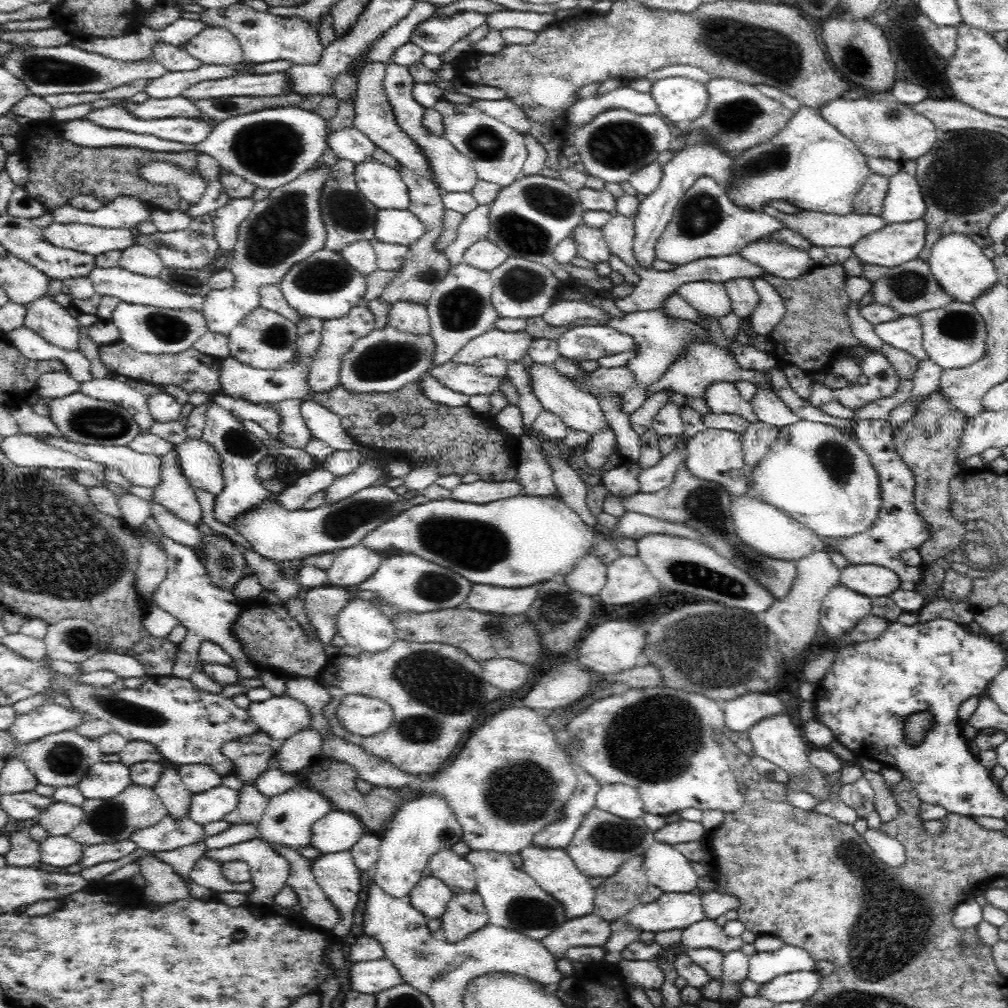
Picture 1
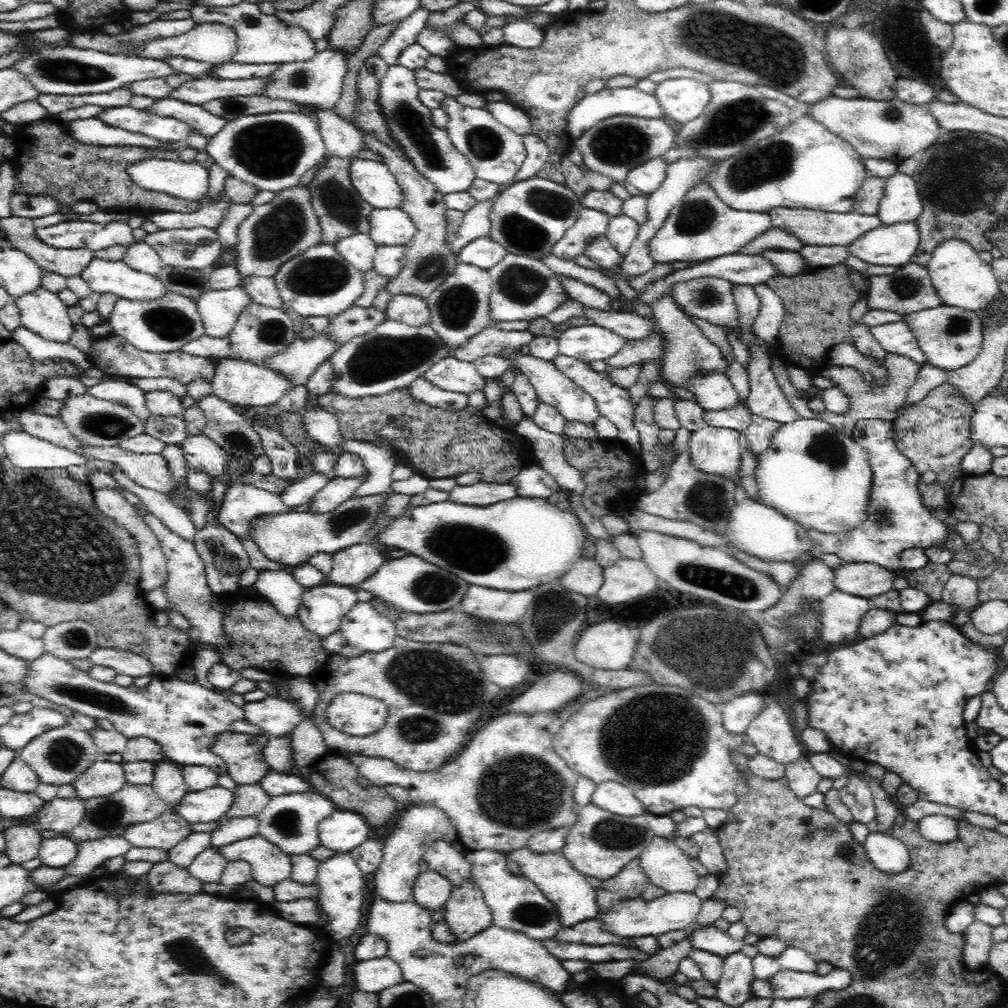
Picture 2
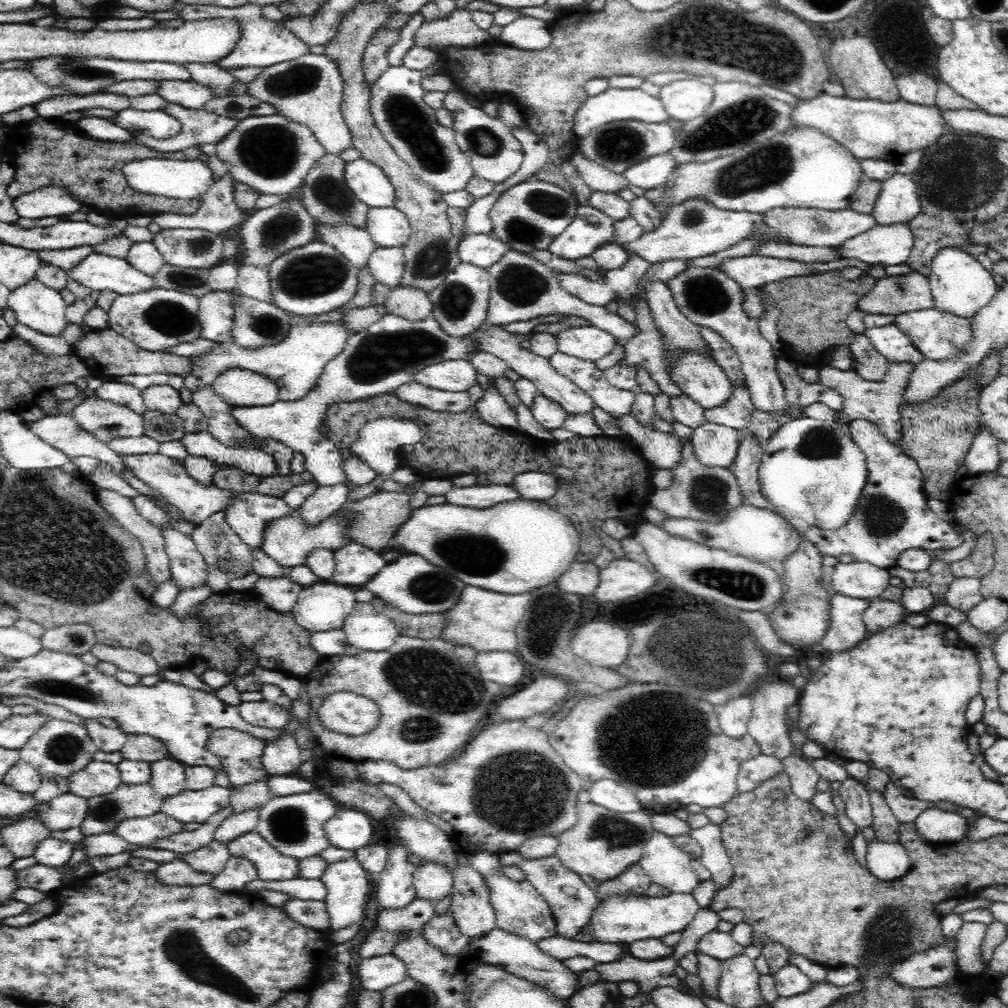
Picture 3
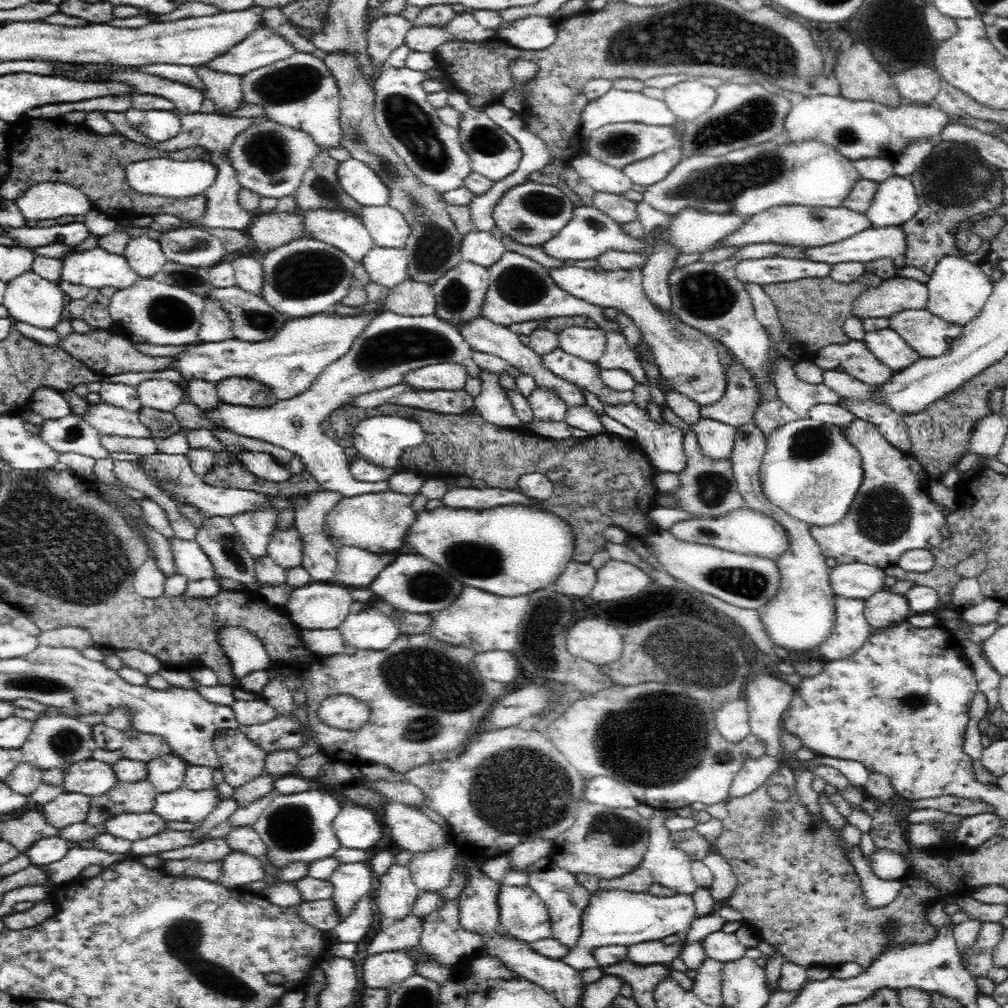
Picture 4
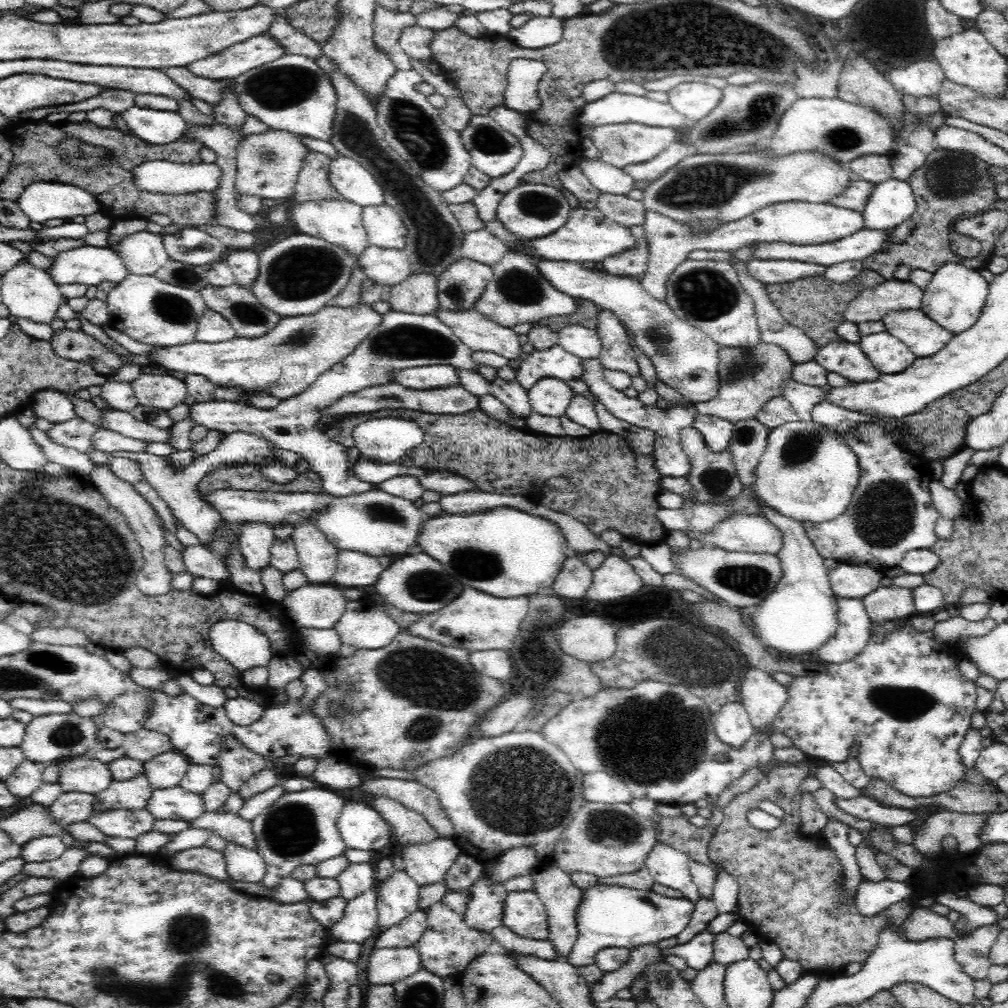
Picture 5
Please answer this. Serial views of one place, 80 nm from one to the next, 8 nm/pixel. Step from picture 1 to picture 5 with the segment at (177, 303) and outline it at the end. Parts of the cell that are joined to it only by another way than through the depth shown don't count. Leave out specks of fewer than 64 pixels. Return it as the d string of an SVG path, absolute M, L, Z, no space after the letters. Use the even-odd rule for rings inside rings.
M82 245L61 252L54 258L49 275L56 284L100 286L103 282L120 284L130 274L120 255L110 247Z

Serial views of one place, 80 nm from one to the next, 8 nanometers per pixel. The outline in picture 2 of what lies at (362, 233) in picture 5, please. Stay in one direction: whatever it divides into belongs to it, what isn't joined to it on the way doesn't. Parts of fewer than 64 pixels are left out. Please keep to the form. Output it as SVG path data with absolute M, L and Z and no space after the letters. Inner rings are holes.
M358 234L343 238L335 244L335 249L363 273L373 269L373 258L377 244L369 234Z

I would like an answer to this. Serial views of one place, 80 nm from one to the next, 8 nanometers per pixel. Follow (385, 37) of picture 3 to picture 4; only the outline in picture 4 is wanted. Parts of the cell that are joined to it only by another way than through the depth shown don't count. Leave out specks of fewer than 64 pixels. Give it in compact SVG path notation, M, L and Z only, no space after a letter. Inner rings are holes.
M381 15L367 32L367 54L375 70L387 66L390 54L405 42L411 24L398 15Z

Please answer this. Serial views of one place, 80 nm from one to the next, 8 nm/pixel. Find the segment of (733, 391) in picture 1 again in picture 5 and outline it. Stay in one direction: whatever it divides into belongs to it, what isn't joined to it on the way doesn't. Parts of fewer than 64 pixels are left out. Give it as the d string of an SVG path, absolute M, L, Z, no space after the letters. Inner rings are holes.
M535 261L542 276L560 292L576 300L593 302L600 310L612 310L623 326L635 334L637 346L655 364L659 380L693 404L712 400L719 391L719 344L705 332L682 320L667 303L649 296L640 278L616 276L582 267L581 263Z

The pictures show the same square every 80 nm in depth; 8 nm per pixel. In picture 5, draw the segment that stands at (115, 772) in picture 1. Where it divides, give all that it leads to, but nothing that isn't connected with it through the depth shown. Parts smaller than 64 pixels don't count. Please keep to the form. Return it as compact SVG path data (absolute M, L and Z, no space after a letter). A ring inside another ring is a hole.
M90 756L64 762L59 783L63 792L83 792L98 794L113 781L108 764L103 764Z

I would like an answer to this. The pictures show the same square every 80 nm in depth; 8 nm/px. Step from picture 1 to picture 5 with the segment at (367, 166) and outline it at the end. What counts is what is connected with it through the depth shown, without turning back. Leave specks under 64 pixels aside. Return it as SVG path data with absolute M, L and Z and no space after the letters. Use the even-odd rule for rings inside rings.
M344 156L332 160L328 178L347 201L361 207L377 207L385 203L383 188L376 177L356 160Z

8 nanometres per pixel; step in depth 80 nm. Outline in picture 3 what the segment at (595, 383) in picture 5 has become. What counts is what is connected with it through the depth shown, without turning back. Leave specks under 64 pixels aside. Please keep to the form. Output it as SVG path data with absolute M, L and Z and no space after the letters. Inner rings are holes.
M632 413L623 419L617 420L621 432L629 434L632 446L641 453L643 458L653 464L656 469L671 468L680 460L682 445L676 437L676 433L667 434L658 429L648 429L638 425L638 421L632 417Z

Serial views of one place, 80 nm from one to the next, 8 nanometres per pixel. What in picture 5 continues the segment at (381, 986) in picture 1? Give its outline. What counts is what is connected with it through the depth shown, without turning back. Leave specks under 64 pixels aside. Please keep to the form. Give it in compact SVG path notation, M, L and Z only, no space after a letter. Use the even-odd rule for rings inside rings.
M376 949L368 959L369 986L390 986L412 976L422 968L419 949Z

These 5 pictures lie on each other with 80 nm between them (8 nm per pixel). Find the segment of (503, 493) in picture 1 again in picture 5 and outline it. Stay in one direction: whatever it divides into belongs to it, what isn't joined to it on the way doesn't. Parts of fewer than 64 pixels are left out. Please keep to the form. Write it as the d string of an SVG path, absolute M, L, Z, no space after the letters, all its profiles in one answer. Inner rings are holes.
M462 492L441 496L439 501L442 510L448 514L470 515L484 510L494 510L498 506L520 508L532 514L532 500L524 496L508 496L508 494L492 494L492 492Z

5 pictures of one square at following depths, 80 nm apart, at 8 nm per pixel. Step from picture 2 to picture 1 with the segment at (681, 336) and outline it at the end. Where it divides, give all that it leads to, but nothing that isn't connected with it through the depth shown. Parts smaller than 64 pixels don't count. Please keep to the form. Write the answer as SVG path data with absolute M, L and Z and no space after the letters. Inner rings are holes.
M712 341L705 343L692 343L687 351L680 355L673 363L666 369L666 372L656 382L652 382L646 388L646 398L650 398L653 394L669 388L673 392L681 394L684 398L705 398L707 388L713 384L728 381L733 385L735 382L744 381L756 385L770 385L772 372L761 372L754 370L746 370L740 368L734 357L723 349L722 347L714 344Z

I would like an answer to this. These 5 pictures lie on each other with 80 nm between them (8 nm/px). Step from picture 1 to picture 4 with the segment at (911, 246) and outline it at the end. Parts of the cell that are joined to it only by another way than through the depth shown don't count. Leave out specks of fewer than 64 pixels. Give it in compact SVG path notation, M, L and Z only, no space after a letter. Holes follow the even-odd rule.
M901 225L882 228L867 228L865 231L852 235L836 244L829 244L823 247L814 247L805 250L808 260L814 262L827 262L838 264L839 262L872 262L876 259L892 259L894 266L902 268L905 266L907 251L907 236L904 234Z

